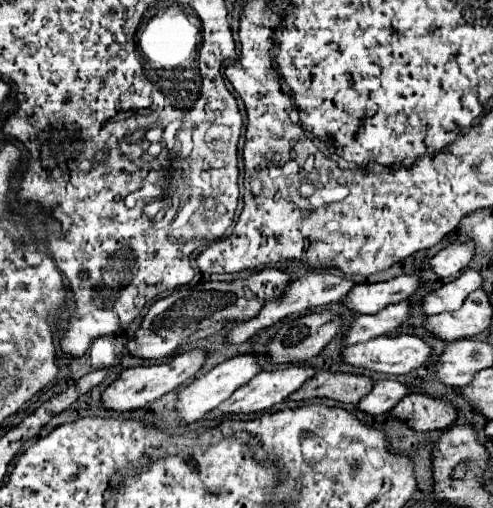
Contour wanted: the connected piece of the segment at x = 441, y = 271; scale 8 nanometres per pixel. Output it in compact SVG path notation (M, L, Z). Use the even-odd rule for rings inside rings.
M452 243L430 259L430 267L440 279L456 277L466 269L472 255L474 255L474 243Z

